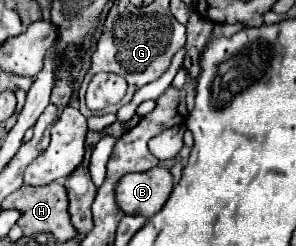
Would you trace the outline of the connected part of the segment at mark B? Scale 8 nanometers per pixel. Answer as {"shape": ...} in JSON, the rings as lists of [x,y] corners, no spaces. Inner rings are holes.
{"shape":[[[156,166],[146,172],[130,172],[116,184],[116,204],[124,214],[154,216],[172,192],[172,176]]]}

